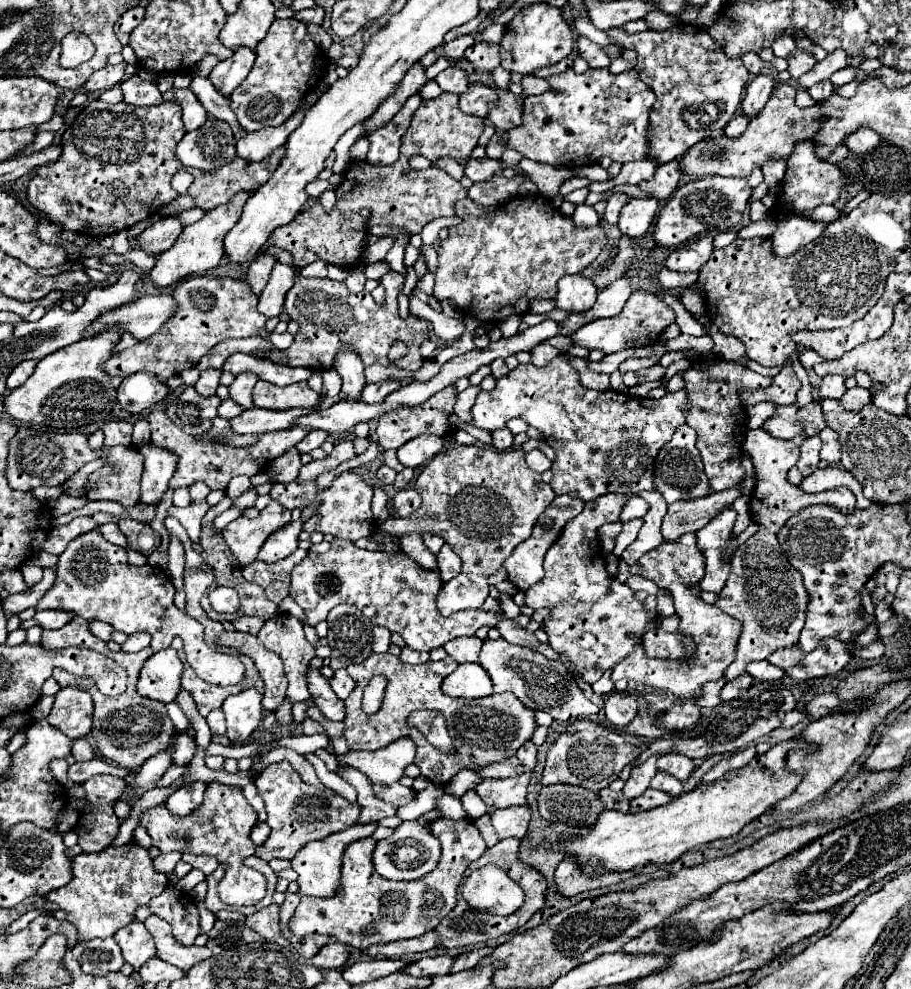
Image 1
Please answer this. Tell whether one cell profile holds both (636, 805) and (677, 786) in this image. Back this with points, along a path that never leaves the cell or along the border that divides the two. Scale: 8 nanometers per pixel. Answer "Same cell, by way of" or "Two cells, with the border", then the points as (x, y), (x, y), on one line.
Two cells, with the border (650, 788), (658, 789), (659, 791), (669, 793), (669, 795), (672, 795), (674, 798)

